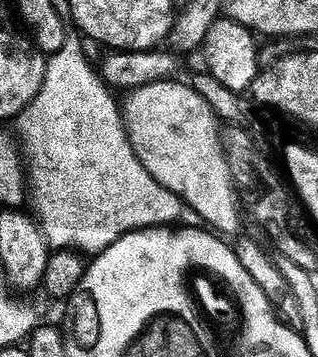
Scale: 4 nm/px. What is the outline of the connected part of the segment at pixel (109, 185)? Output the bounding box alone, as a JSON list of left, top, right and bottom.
[16,41,184,257]

